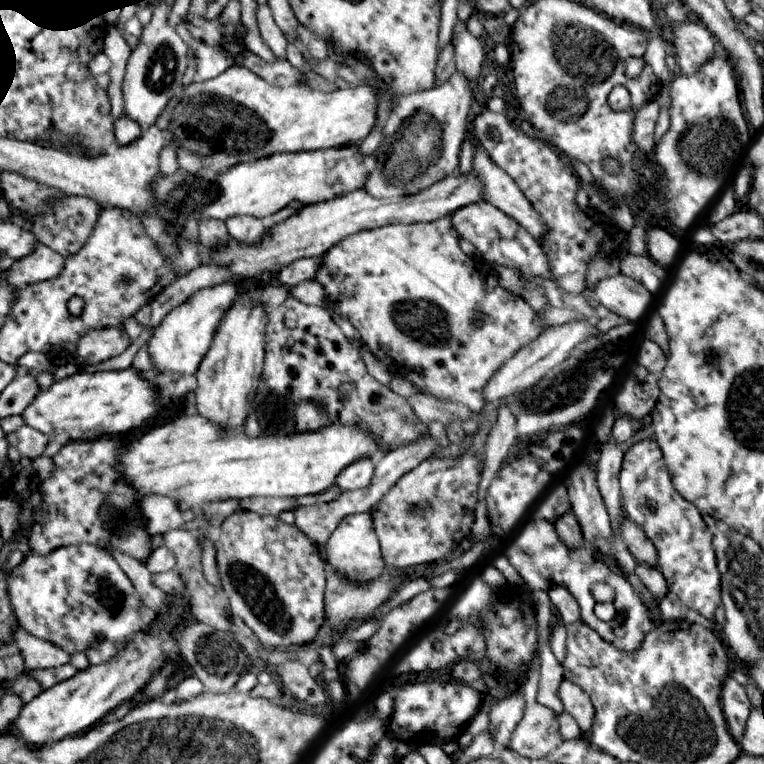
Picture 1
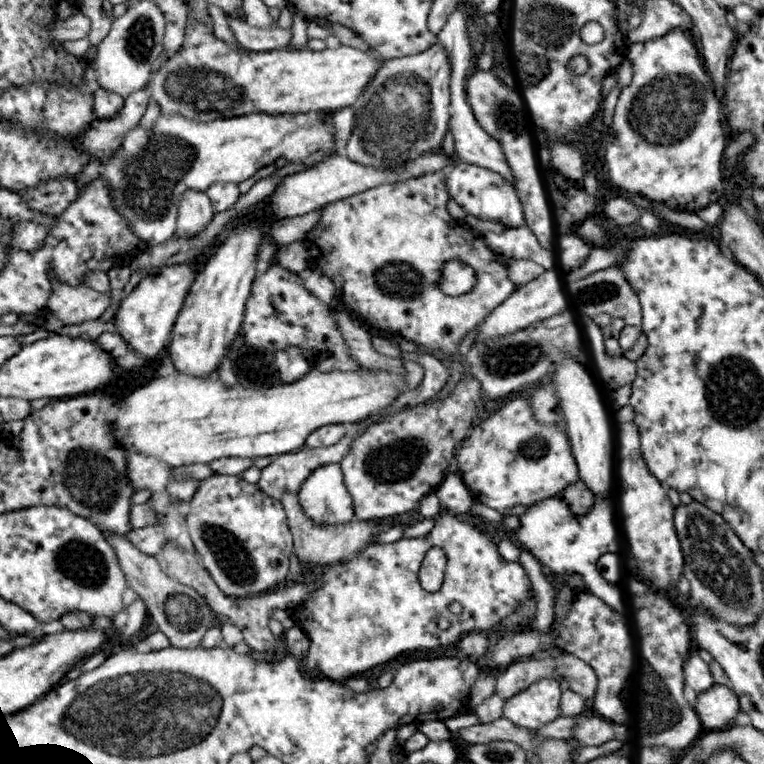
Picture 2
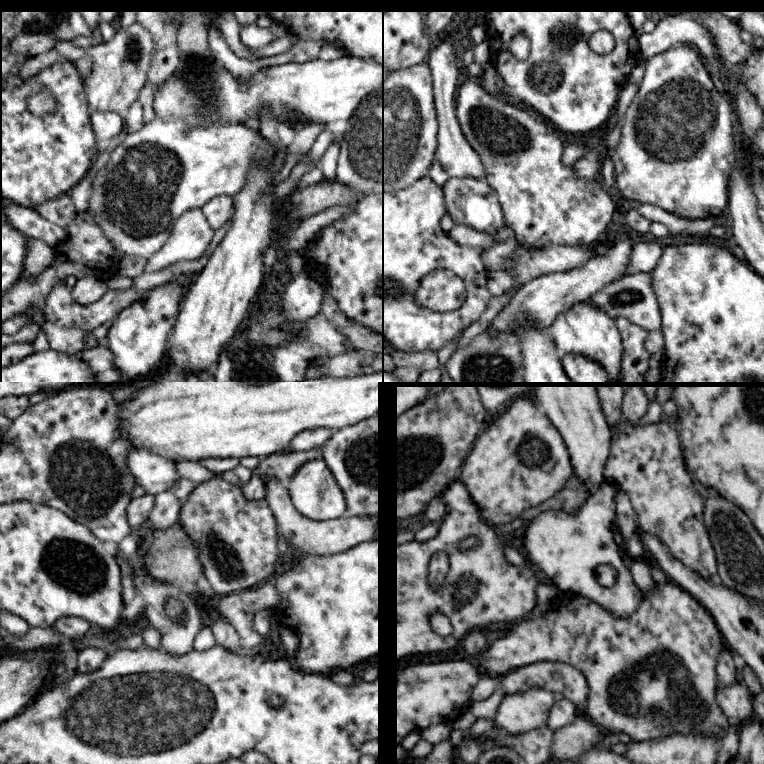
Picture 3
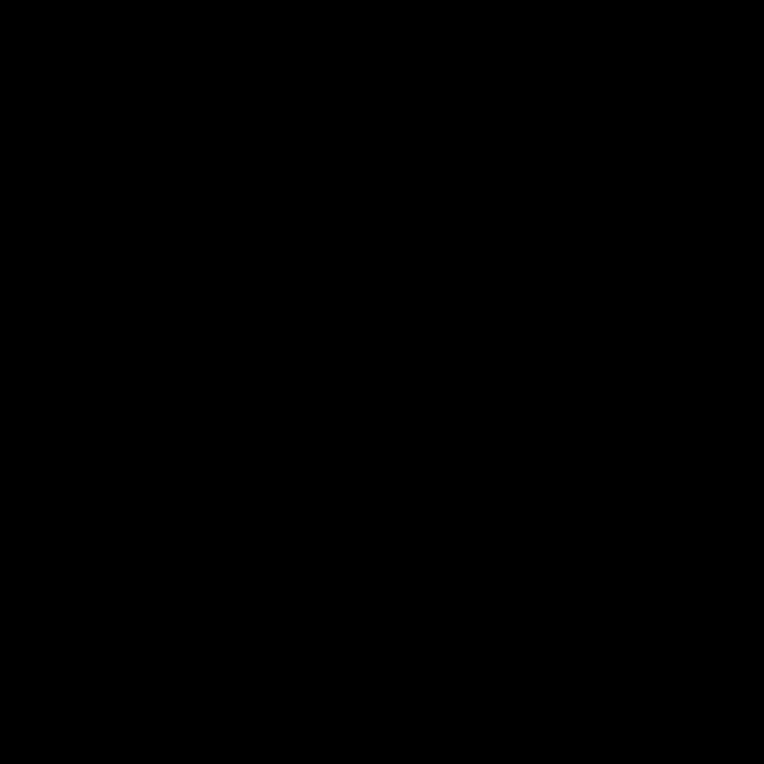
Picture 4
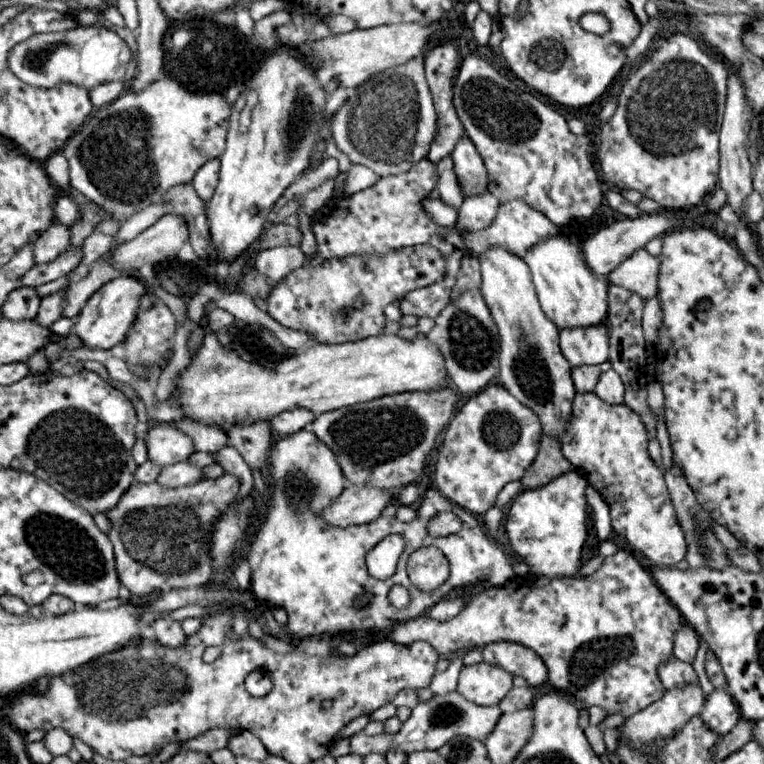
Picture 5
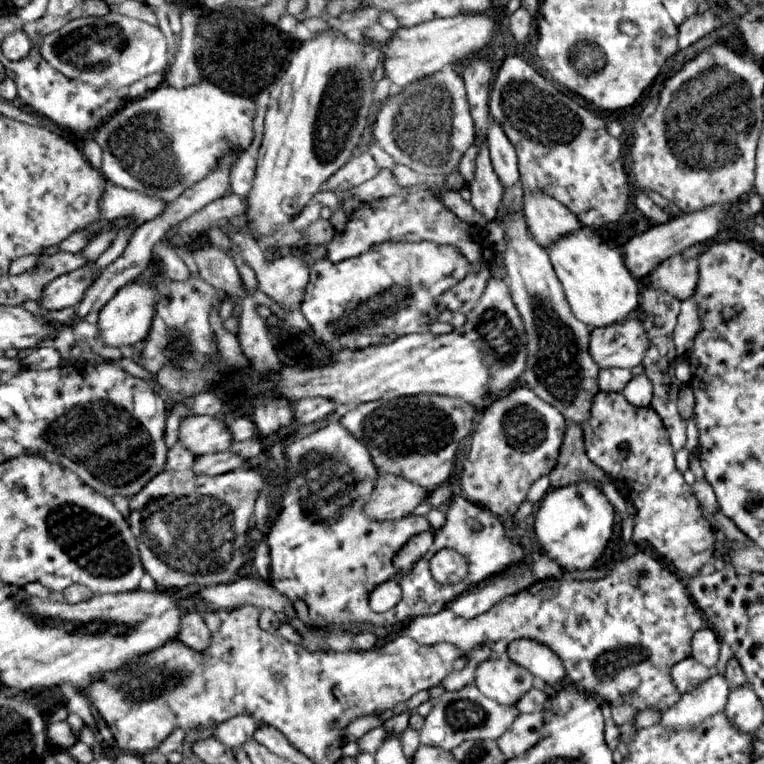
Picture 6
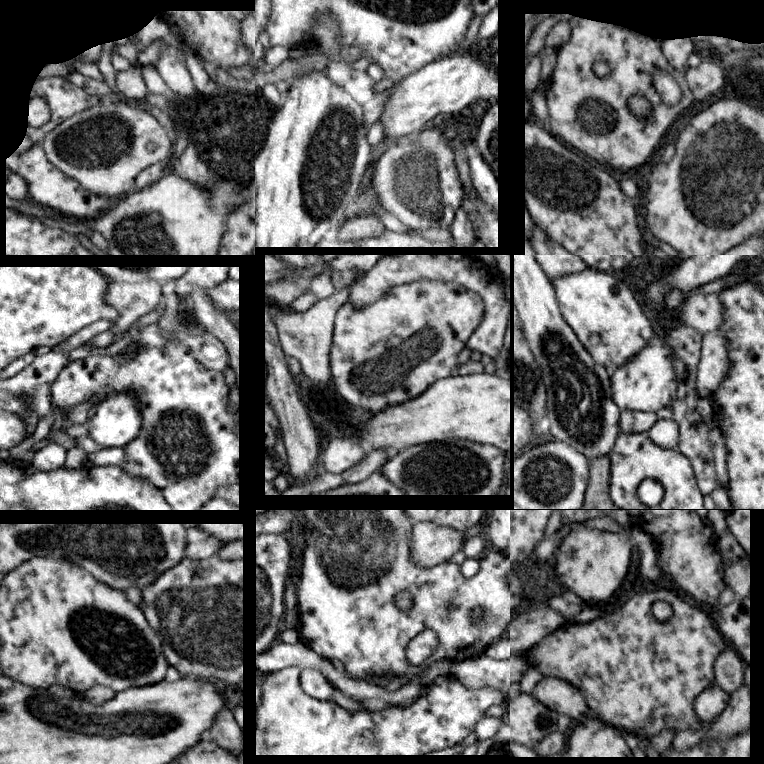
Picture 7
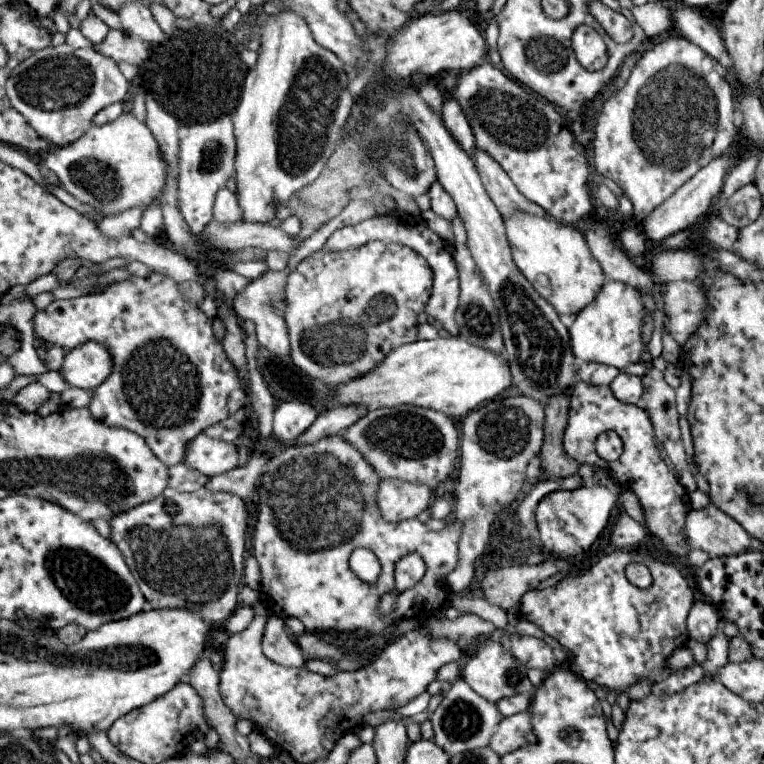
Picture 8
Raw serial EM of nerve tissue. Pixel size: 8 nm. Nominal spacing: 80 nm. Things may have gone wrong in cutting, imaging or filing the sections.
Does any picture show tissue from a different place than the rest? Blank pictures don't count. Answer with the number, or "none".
none

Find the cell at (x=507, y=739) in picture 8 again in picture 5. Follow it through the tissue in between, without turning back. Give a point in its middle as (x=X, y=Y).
(x=512, y=731)

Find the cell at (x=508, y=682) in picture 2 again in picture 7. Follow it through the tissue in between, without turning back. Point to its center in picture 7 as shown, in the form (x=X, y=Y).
(x=559, y=696)

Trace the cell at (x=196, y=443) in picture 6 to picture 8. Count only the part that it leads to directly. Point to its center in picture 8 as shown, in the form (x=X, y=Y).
(x=211, y=457)

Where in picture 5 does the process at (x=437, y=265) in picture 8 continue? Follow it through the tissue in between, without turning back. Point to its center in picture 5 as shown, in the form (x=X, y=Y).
(x=388, y=216)

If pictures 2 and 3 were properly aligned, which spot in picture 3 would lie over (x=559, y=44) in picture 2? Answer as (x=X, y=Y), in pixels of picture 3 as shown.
(x=572, y=54)

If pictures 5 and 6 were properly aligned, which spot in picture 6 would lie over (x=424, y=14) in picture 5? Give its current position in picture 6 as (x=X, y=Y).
(x=464, y=15)

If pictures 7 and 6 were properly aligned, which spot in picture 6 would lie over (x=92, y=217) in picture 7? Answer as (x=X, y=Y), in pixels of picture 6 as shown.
(x=85, y=121)

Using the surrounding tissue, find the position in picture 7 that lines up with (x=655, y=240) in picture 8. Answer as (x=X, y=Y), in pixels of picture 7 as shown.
(x=696, y=285)

